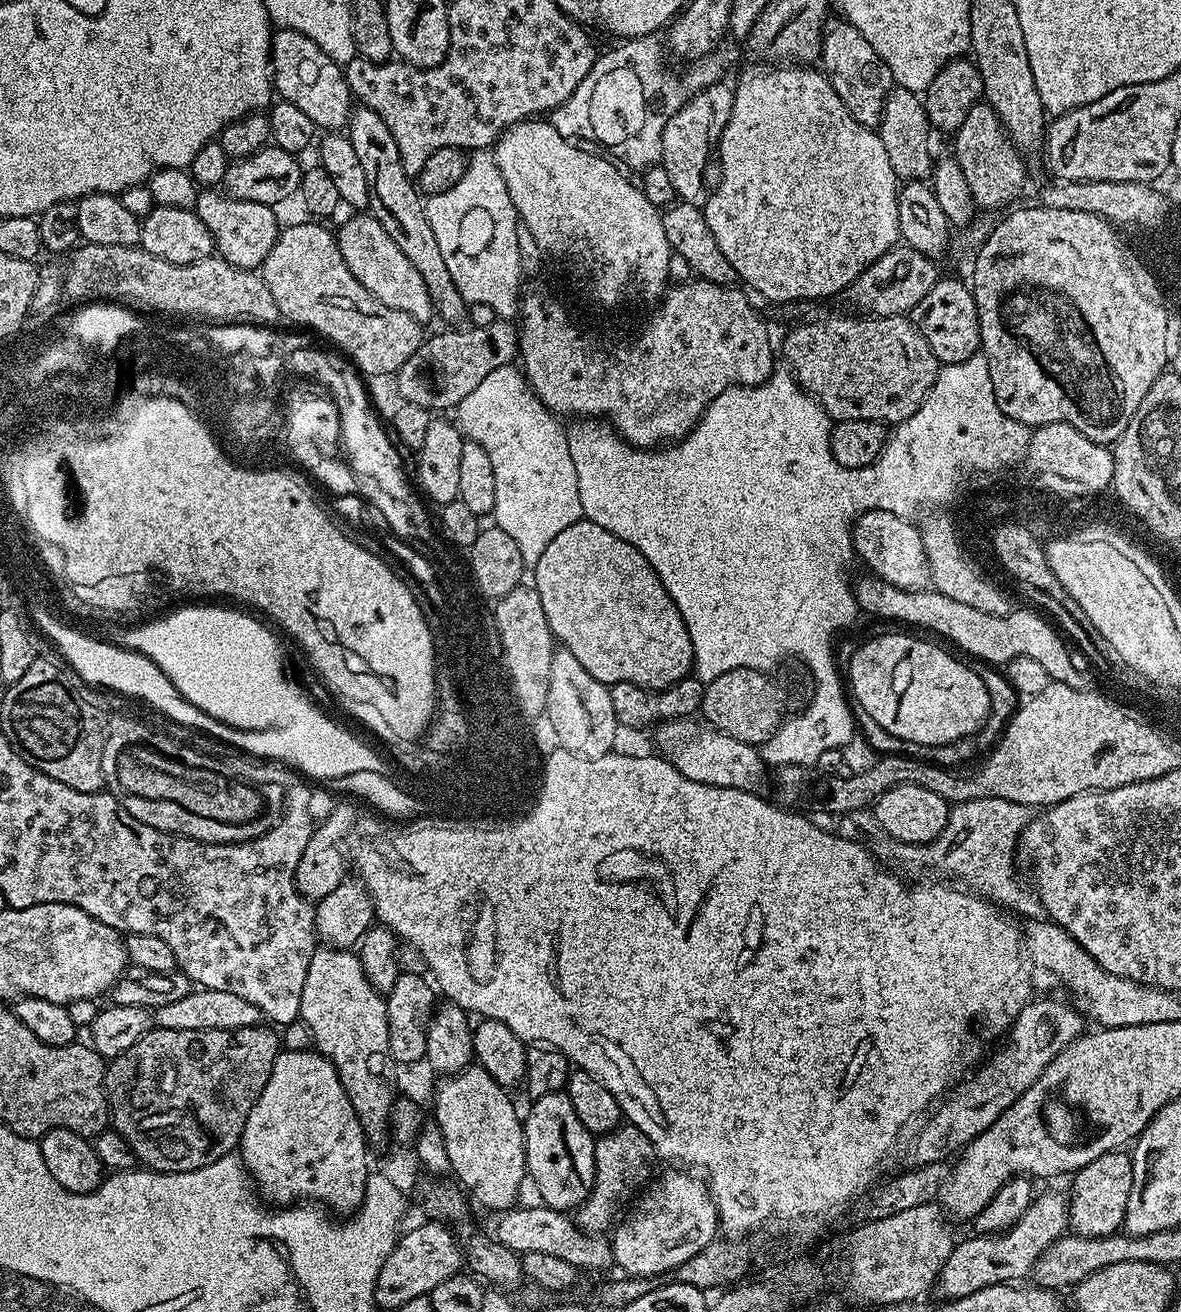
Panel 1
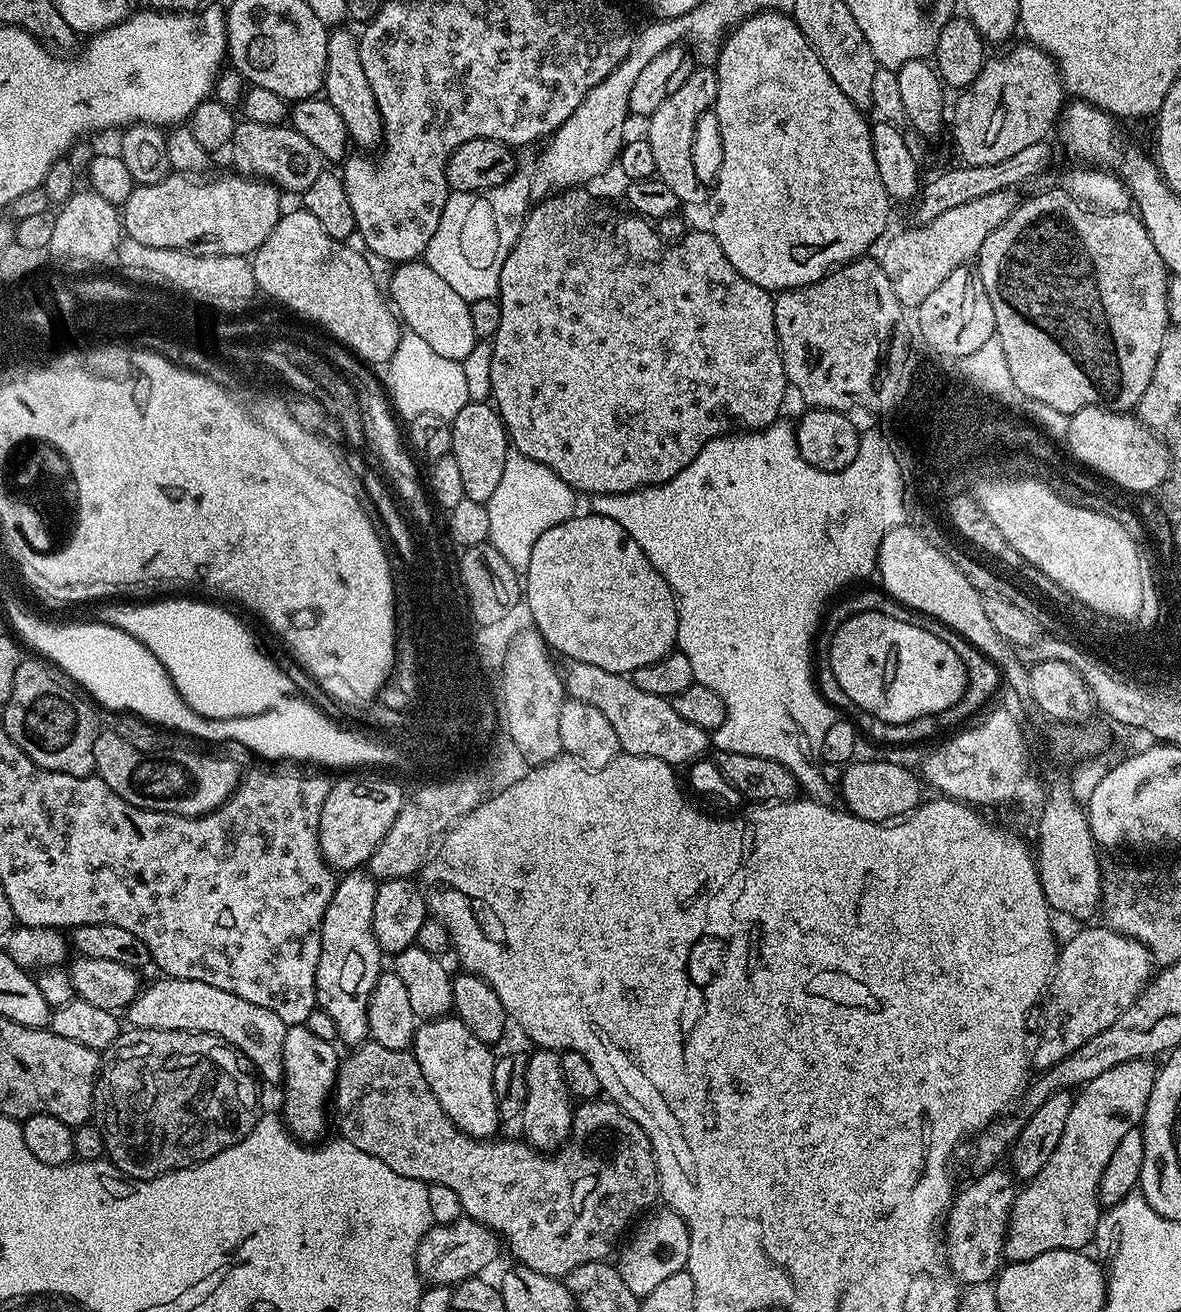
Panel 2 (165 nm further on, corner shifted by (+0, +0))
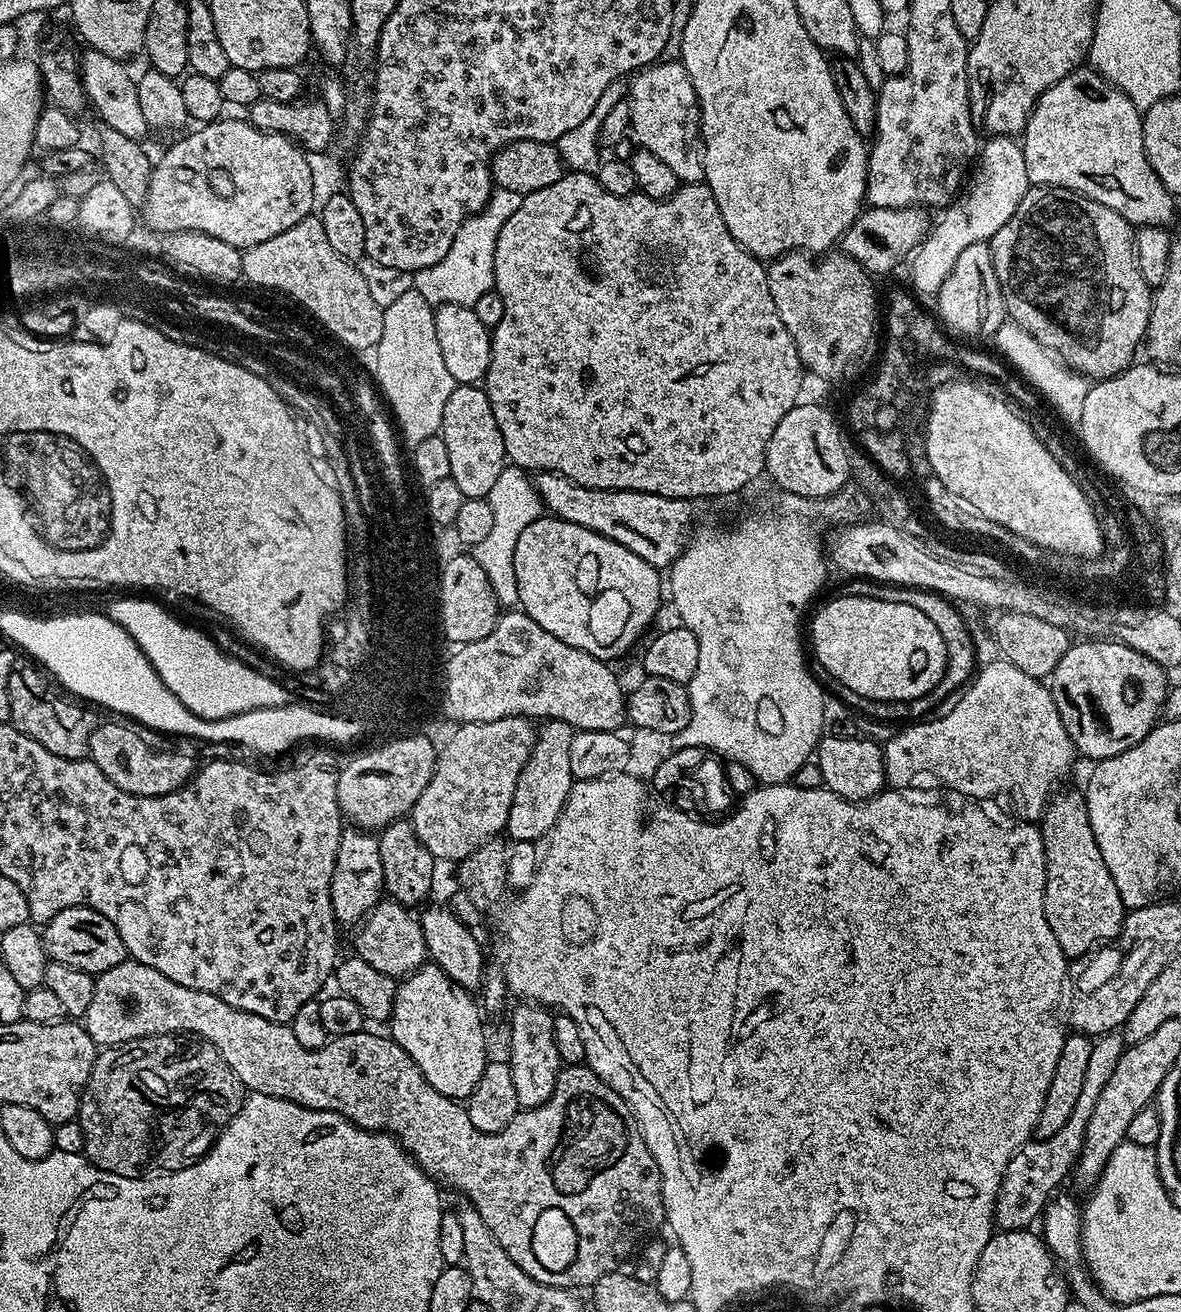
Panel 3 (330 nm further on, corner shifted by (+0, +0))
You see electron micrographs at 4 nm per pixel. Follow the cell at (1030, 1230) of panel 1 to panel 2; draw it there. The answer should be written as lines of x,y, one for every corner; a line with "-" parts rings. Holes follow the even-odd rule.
1148,1058
1122,1062
1106,1070
1106,1074
1098,1074
1098,1078
1083,1085
1075,1093
1070,1115
1066,1118
1066,1130
1062,1130
1062,1138
1058,1146
1054,1146
1050,1162
1046,1162
1046,1166
1038,1170
1036,1177
1027,1181
1017,1191
1016,1201
1012,1203
1012,1213
1008,1215
1008,1235
1004,1242
1004,1250
1009,1261
1029,1260
1050,1250
1079,1252
1093,1243
1096,1227
1102,1215
1102,1208
1098,1203
1098,1182
1102,1182
1102,1170
1106,1170
1106,1162
1110,1162
1110,1157
1114,1155
1118,1142
1122,1142
1122,1137
1143,1121
1157,1071
1157,1065

